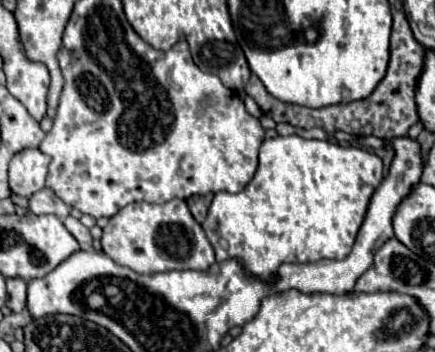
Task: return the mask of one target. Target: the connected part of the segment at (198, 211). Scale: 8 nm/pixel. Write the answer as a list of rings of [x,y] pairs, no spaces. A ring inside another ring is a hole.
[[[191,196],[191,198],[187,200],[187,204],[189,204],[189,210],[191,210],[193,218],[201,224],[201,222],[205,220],[205,216],[207,216],[207,204],[205,204],[203,196]]]

